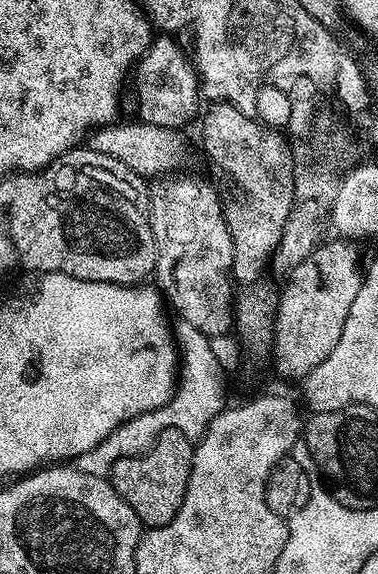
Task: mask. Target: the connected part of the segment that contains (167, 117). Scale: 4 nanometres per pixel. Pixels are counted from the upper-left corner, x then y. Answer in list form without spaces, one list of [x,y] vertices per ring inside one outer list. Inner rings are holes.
[[[157,38],[150,44],[148,51],[137,61],[131,73],[131,88],[133,84],[133,108],[136,119],[163,126],[164,128],[184,129],[184,124],[189,124],[193,119],[198,119],[197,103],[202,103],[203,97],[199,86],[191,86],[185,78],[183,72],[179,70],[179,64],[175,62],[173,50],[171,50],[171,38]]]

